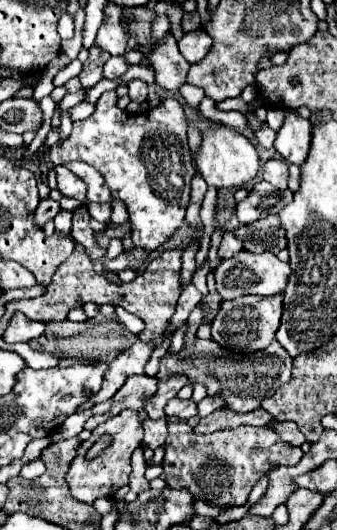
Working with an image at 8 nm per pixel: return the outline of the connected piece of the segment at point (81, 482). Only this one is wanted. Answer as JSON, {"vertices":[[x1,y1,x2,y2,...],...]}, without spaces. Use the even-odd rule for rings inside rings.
{"vertices":[[123,410,123,412,119,412,117,416,109,418,107,422,99,424,99,426,91,432,91,438,85,440,85,442,79,446,77,456,75,456,75,460,73,460,71,466,69,466,69,472,67,472,65,480,67,480,67,486,69,486,71,494,73,494,79,502,85,502,85,504,93,504,97,498,103,498,103,496,105,496,105,498,109,498,109,496,113,498,113,494,115,494,119,488,123,488,123,486,129,484,131,454,133,454,135,448,141,446,141,442,143,442,143,426,139,424,137,412,133,412,133,410],[103,434,111,434,111,436,113,436,111,446,109,446,101,456,97,456,97,458,93,458,93,460,87,460,87,458,85,458,85,452,87,452,87,450,93,446,93,442,97,442,99,436,103,436]]}

